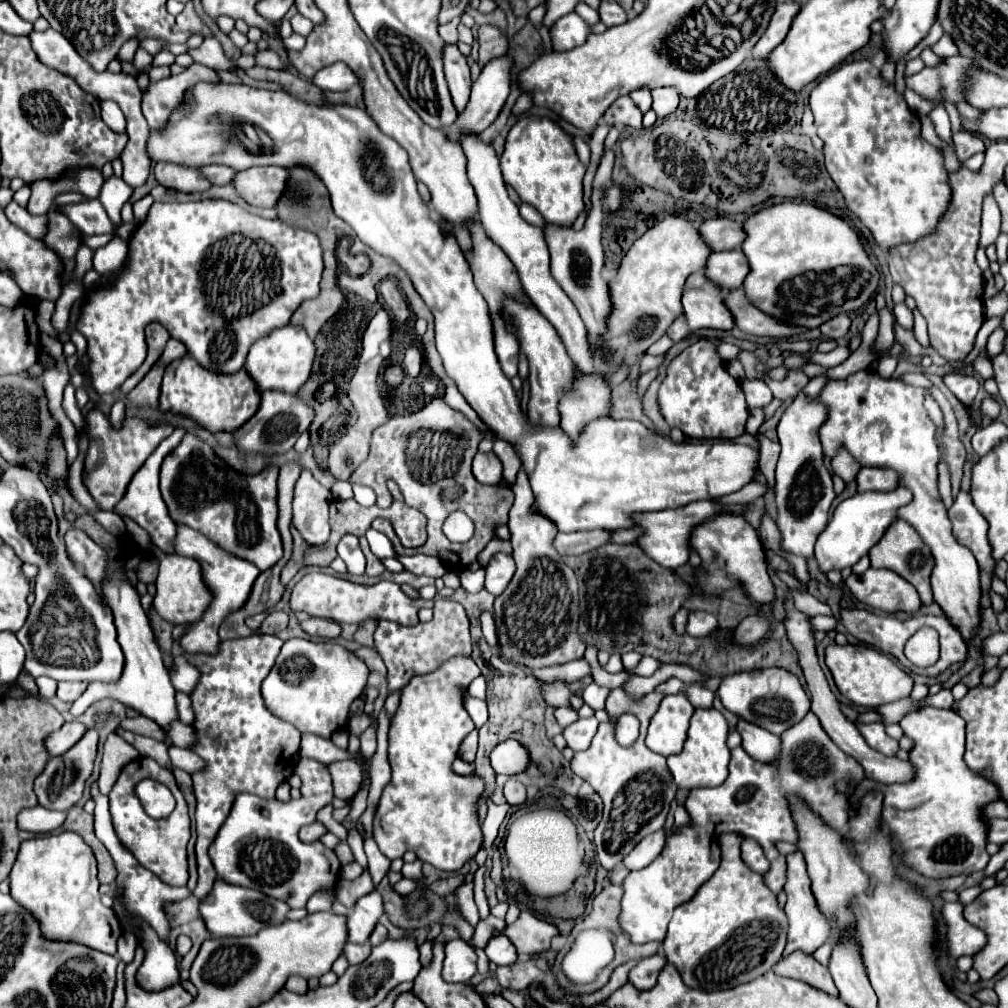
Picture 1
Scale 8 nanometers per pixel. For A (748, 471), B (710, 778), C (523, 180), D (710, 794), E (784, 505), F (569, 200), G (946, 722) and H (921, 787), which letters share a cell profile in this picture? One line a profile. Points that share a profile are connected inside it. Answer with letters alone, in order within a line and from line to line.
A
B
C F
D
E
G H

